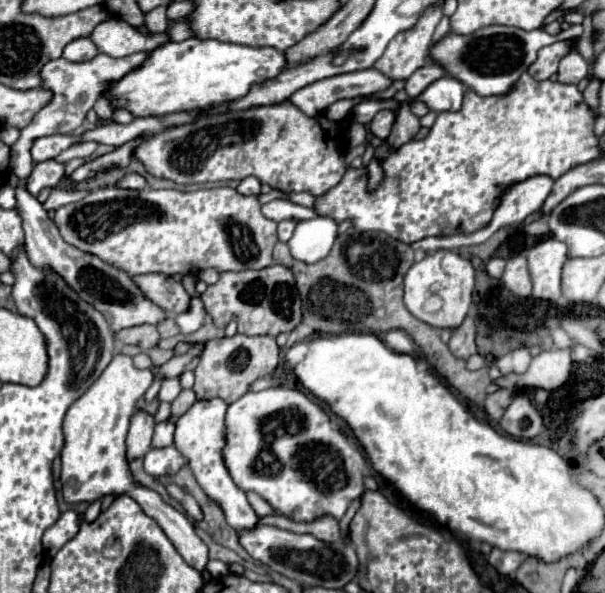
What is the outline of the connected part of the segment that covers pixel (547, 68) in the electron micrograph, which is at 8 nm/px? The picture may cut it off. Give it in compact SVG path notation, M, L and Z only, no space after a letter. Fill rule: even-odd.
M558 41L558 43L552 43L548 47L542 47L538 51L538 59L534 65L530 65L528 73L542 81L542 79L550 79L556 71L558 71L558 63L560 59L570 51L570 47L574 45L574 41Z

